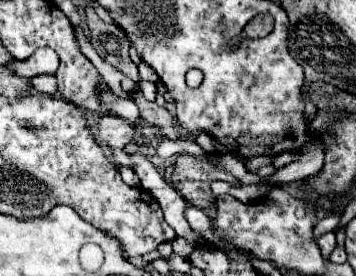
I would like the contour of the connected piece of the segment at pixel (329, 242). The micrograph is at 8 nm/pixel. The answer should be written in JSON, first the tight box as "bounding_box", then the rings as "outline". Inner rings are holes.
{"bounding_box":[318,232,336,260],"outline":[[[332,232],[320,236],[318,238],[318,246],[322,248],[322,256],[326,256],[326,260],[328,260],[330,254],[332,254],[332,250],[334,250],[334,246],[336,246],[336,236]]]}

